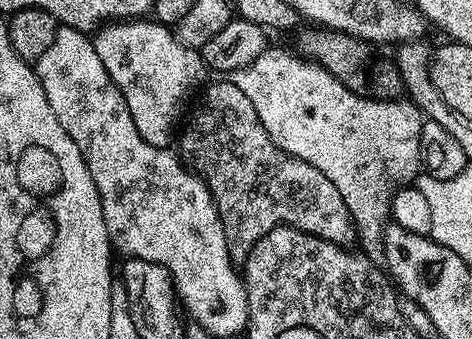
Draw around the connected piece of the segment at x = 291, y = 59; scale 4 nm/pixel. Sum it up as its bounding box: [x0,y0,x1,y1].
[229,45,422,244]

